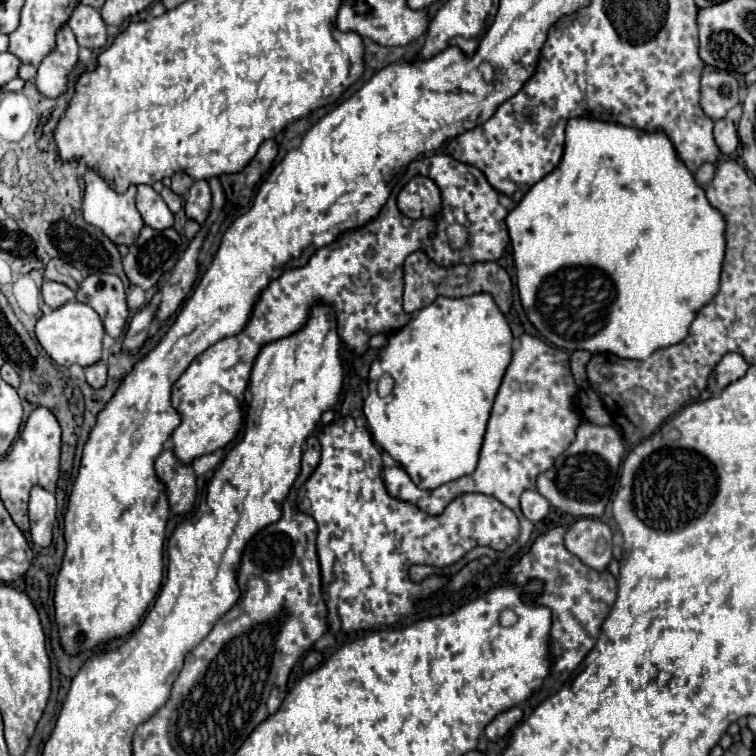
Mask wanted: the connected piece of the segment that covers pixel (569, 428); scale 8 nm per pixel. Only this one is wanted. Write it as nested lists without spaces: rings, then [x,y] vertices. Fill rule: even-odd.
[[[531,334],[519,336],[519,348],[513,352],[513,360],[499,386],[491,418],[487,424],[477,470],[469,476],[443,484],[435,490],[417,488],[401,466],[385,468],[383,480],[387,492],[407,502],[415,502],[427,514],[441,514],[449,500],[465,492],[481,492],[495,496],[507,508],[511,508],[521,520],[521,544],[523,548],[533,532],[533,524],[523,516],[519,498],[523,490],[535,488],[537,474],[549,470],[557,456],[575,440],[575,432],[581,424],[581,416],[575,406],[577,384],[570,368],[567,350],[555,348]]]

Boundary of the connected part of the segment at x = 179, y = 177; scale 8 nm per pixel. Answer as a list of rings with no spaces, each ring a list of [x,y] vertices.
[[[179,172],[179,174],[175,174],[175,176],[173,176],[171,190],[173,190],[175,194],[183,196],[183,194],[191,188],[191,184],[193,184],[193,178],[191,178],[191,176],[187,176],[187,174],[183,174],[183,172]]]

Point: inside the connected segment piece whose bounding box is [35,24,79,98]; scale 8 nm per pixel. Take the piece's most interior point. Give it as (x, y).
(51, 79)

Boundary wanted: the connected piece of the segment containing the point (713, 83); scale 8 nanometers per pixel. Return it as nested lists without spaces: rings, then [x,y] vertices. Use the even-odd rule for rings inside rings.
[[[706,71],[700,81],[700,106],[711,120],[721,120],[739,102],[739,84],[731,72]]]

